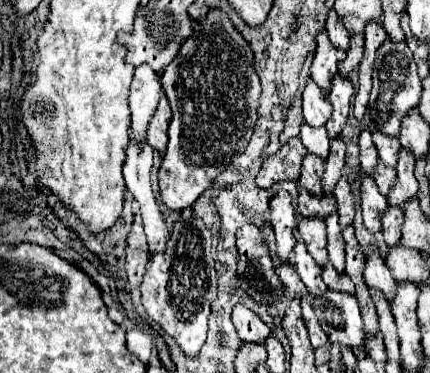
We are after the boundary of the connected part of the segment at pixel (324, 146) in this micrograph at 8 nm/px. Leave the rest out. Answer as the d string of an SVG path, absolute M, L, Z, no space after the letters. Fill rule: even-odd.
M302 121L300 139L302 139L304 147L308 149L308 153L314 153L314 155L326 159L326 155L330 151L330 137L328 137L326 127L310 127L308 123Z

